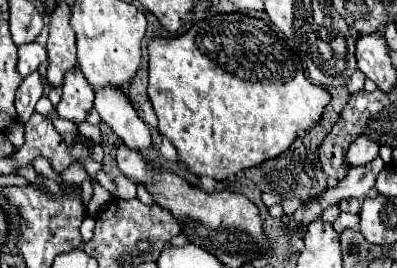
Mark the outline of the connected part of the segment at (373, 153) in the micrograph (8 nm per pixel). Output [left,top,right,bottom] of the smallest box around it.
[348,136,378,166]

